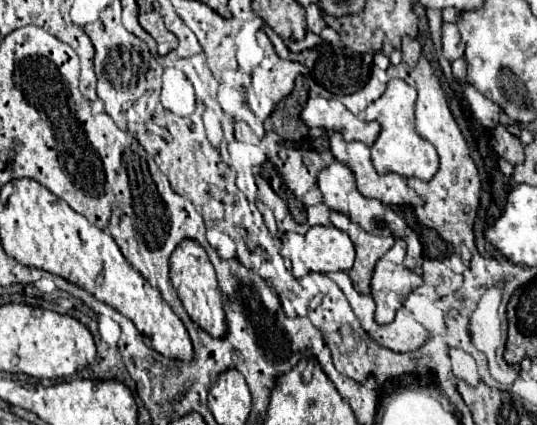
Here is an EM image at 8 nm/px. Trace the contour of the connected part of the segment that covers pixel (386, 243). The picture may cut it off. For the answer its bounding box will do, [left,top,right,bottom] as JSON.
[330,211,394,295]

